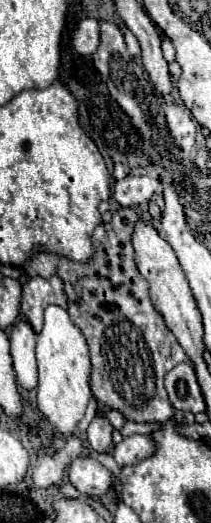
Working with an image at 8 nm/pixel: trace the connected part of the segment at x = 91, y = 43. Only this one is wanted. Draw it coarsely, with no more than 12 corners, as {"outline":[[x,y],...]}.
{"outline":[[81,19],[71,31],[71,47],[91,55],[99,45],[99,21]]}

